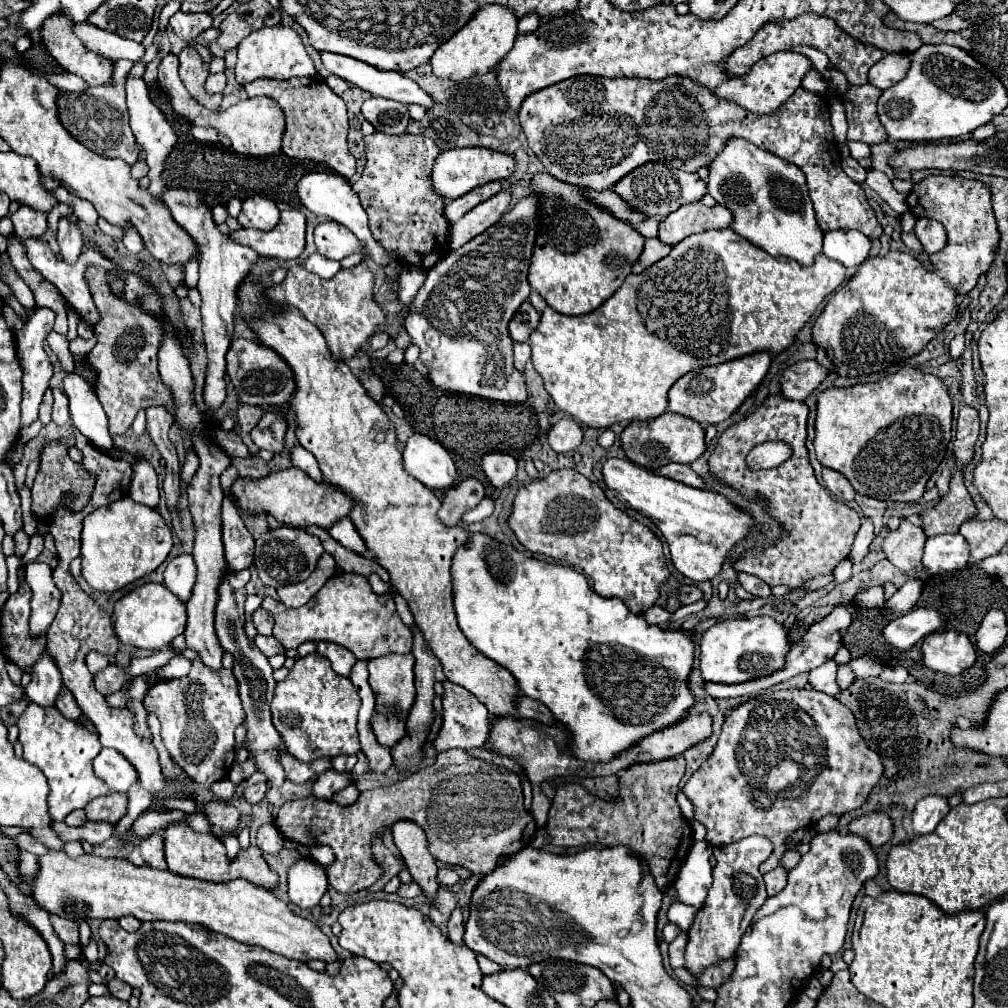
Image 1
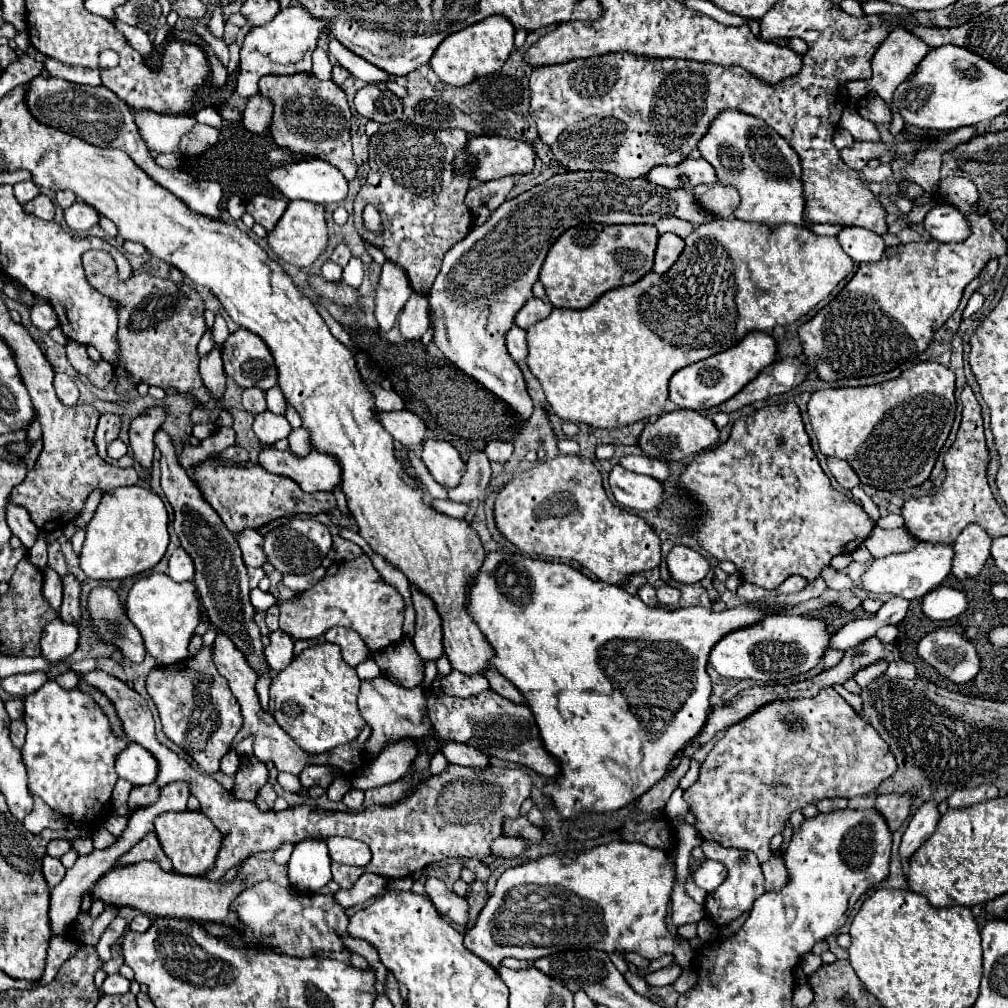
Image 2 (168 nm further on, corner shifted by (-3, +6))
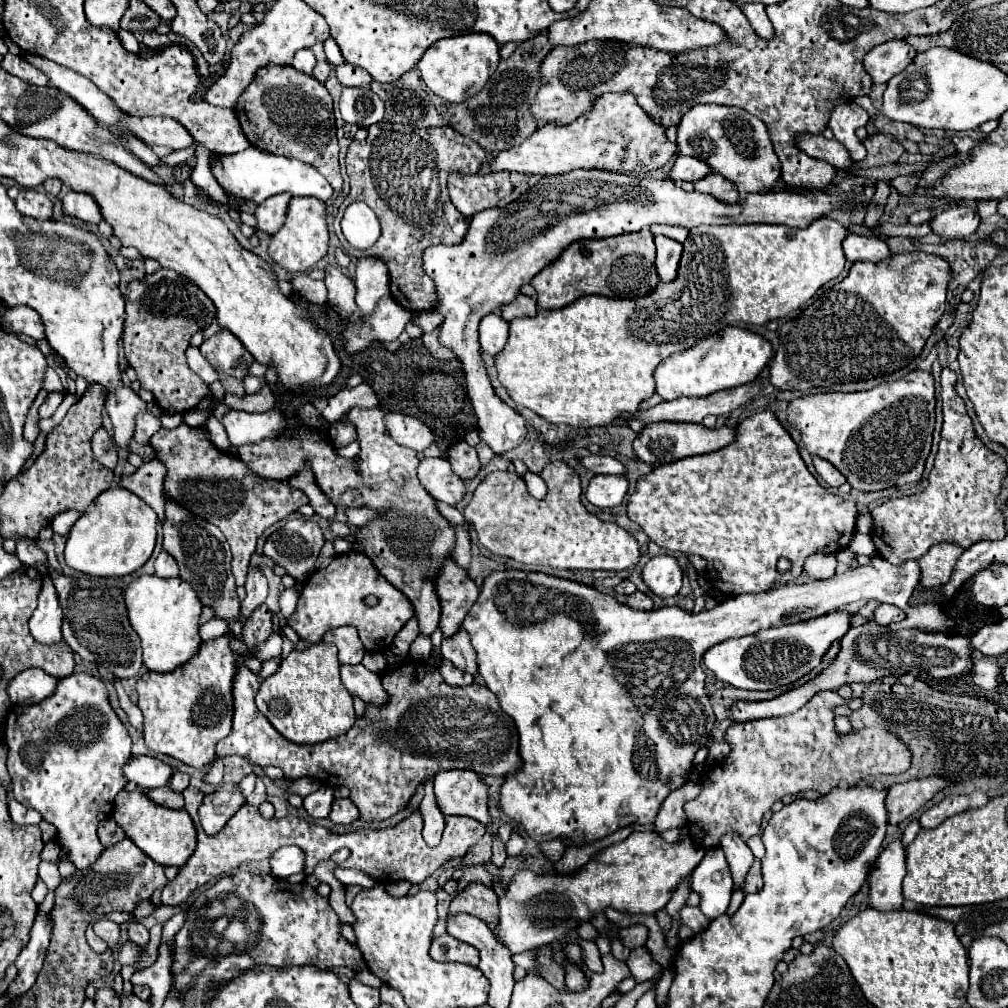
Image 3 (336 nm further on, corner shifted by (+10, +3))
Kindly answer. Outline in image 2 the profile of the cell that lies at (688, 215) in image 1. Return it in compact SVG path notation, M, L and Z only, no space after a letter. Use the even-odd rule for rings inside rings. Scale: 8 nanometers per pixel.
M719 182L711 186L711 190L697 198L699 206L711 210L717 218L733 218L733 210L739 206L739 194L731 186L721 186Z

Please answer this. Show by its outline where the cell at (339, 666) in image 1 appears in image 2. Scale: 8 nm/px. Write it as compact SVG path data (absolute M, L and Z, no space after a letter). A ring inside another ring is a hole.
M331 628L325 633L325 639L328 642L337 644L341 648L341 656L349 666L357 666L359 662L367 660L371 654L367 646L363 644L361 636L353 630L347 628Z

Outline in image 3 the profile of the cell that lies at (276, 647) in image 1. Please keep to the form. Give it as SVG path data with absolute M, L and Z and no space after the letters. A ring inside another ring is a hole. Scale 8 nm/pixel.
M248 567L248 575L246 575L246 599L242 601L242 617L248 617L258 605L264 603L266 593L268 593L268 585L266 585L266 577L262 573L260 567Z

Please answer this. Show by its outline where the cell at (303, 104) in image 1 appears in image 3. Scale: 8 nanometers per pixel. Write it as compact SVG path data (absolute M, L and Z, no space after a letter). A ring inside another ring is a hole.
M266 65L258 69L252 83L238 97L234 113L242 133L246 133L246 139L254 147L274 155L300 159L316 167L334 191L342 189L332 97L312 75L306 75L292 65Z

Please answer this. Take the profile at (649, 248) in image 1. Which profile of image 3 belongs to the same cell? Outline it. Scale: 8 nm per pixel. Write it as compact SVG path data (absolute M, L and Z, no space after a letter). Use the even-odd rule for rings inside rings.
M656 235L656 269L660 281L670 283L678 275L678 261L682 257L682 243L668 239L664 235Z

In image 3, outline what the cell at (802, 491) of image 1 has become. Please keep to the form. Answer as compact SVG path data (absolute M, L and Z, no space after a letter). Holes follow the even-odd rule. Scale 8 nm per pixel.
M762 411L762 413L756 413L752 417L748 417L746 421L742 421L736 429L736 441L726 445L724 449L718 449L710 455L698 455L698 457L686 457L682 461L674 461L670 465L662 465L662 467L656 467L654 471L650 471L648 475L640 477L638 483L636 483L636 491L634 495L628 499L628 517L638 523L644 533L658 545L658 547L664 547L664 549L680 549L682 553L696 553L700 557L706 559L706 579L708 583L712 585L714 591L718 593L724 593L724 595L740 595L740 593L762 593L762 591L768 591L770 587L774 585L784 585L784 583L790 583L794 581L802 569L804 569L804 561L808 555L812 553L834 553L834 551L840 551L840 549L846 549L846 545L850 543L852 535L854 535L854 529L856 529L856 503L854 501L846 501L838 495L832 495L828 493L816 479L814 475L806 469L800 453L798 453L798 447L796 443L792 441L792 437L788 435L788 431L780 425L780 421L774 417L774 413L770 411ZM780 559L788 559L792 563L790 571L786 573L780 573L778 571L778 561Z

